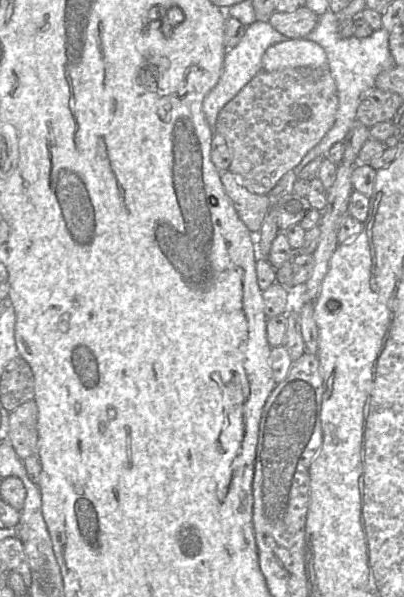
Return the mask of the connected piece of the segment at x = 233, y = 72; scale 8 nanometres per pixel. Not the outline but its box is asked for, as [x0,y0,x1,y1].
[203,21,289,134]

